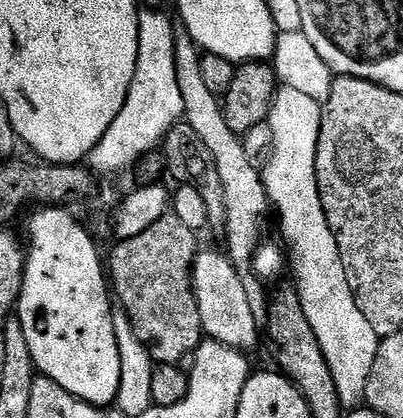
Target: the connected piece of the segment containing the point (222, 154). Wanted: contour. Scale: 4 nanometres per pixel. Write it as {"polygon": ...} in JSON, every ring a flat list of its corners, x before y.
{"polygon":[[181,24,175,25,174,28,174,52,176,54,176,76,180,84,180,97,184,99,184,122,190,125,193,132,196,132,199,136,199,140,201,140,209,154,212,170,220,178,225,206,226,224,224,233,226,233,226,244,228,246,226,248,226,255,236,268,237,275,240,276,240,284,243,285,244,292,248,292,248,300,252,304,252,308,255,312,258,312,262,310,262,302,258,297,262,294,264,282,254,270,254,258,264,238,262,237,262,215,270,210,265,181,257,165,248,160,248,156,245,155,239,134,232,132,228,128,227,121,222,116,222,103,219,95,208,92,208,88,205,87,204,79,200,77,200,60,202,59,200,47,196,45,192,40,192,36,187,34,185,26]]}

